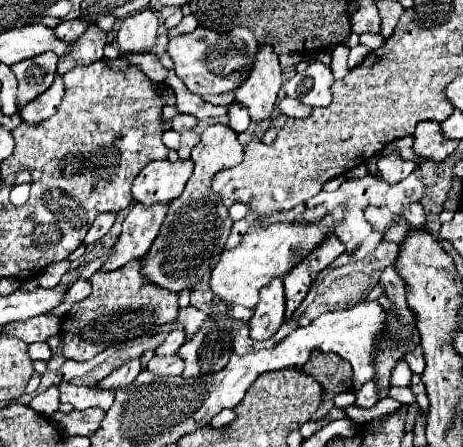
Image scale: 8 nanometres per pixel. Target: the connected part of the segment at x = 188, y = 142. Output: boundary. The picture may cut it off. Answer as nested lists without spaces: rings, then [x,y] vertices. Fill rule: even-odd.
[[[194,127],[194,129],[188,129],[186,133],[180,133],[180,149],[178,149],[178,157],[180,157],[180,159],[188,159],[188,157],[190,157],[190,151],[192,151],[192,147],[198,143],[202,131],[204,131],[204,129],[198,131],[198,127]]]

